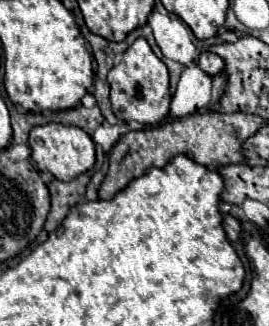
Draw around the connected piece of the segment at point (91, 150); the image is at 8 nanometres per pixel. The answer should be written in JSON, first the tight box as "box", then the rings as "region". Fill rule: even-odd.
{"box":[29,124,95,182],"region":[[[45,124],[35,126],[29,132],[29,148],[31,148],[31,160],[35,162],[39,172],[51,172],[61,182],[69,182],[77,178],[79,174],[87,172],[95,164],[95,144],[89,138],[87,132],[75,126],[63,126],[63,124]]]}

